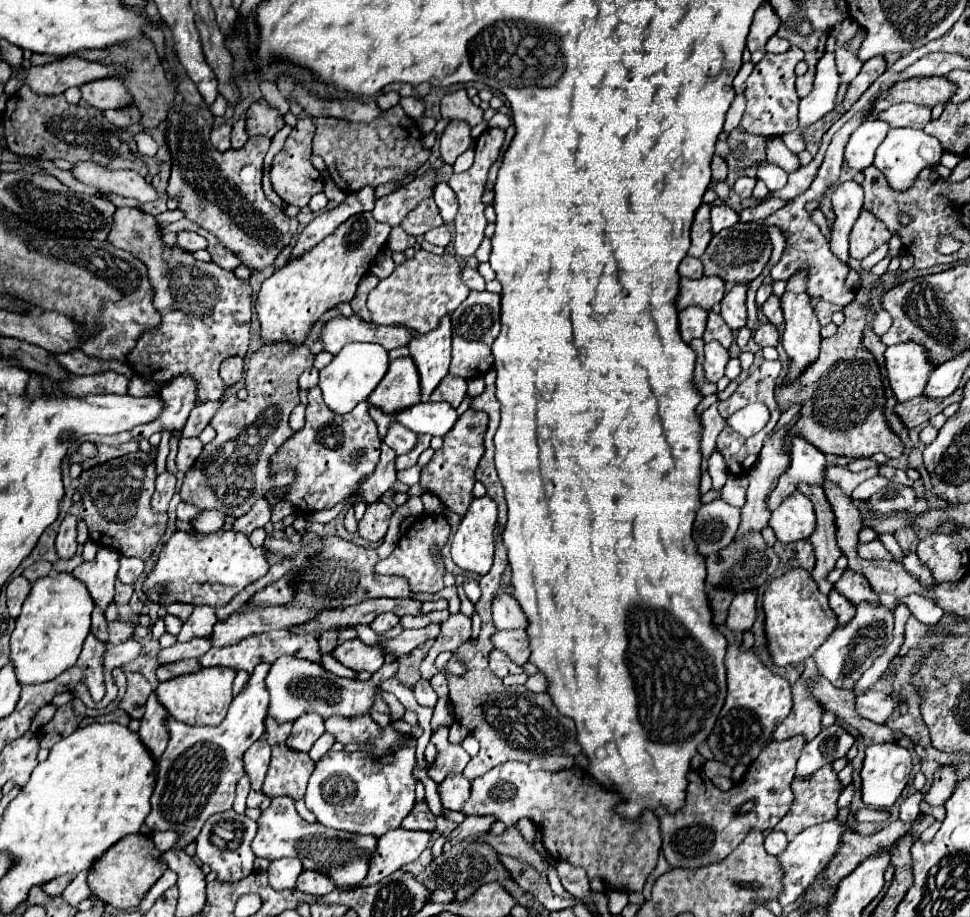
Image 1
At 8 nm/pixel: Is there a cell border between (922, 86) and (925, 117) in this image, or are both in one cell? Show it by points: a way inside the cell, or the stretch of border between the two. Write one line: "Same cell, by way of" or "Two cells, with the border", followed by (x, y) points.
Two cells, with the border (876, 120), (881, 111), (885, 111), (885, 109), (897, 103), (911, 102), (931, 108)

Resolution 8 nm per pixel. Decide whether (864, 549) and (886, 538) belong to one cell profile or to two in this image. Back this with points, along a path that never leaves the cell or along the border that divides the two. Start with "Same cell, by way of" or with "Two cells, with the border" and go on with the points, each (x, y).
Two cells, with the border (878, 538), (883, 543), (884, 547), (894, 557), (896, 557), (896, 560)

